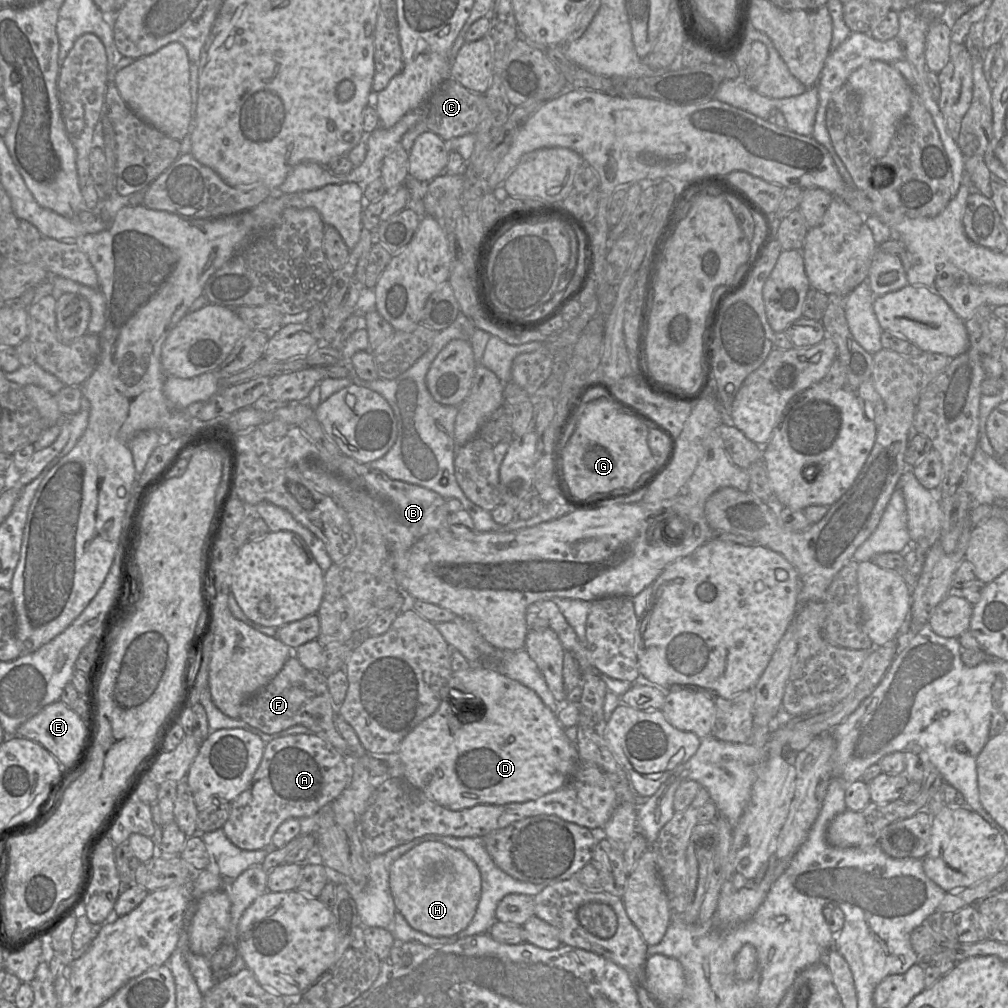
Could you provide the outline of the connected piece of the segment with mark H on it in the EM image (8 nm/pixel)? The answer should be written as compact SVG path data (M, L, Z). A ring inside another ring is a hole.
M440 841L420 843L390 869L390 889L397 908L412 928L432 937L449 937L468 927L481 897L479 868L463 851Z

